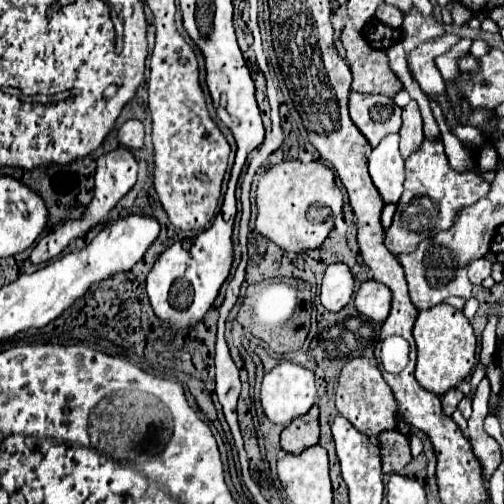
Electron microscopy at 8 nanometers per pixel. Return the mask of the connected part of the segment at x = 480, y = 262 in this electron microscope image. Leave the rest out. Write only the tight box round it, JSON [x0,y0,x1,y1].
[469,257,491,285]

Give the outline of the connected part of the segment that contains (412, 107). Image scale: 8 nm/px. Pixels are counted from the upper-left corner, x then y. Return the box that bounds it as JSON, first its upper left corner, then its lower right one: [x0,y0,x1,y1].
[399,99,423,157]

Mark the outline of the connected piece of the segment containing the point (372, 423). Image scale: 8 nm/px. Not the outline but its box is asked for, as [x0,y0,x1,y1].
[335,357,399,437]

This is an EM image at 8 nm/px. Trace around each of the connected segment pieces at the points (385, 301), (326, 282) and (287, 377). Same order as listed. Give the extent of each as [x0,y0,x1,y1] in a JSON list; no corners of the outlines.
[[355,279,393,323],[321,263,355,311],[261,361,317,425]]

